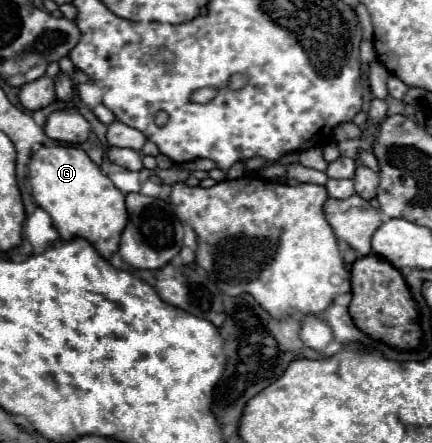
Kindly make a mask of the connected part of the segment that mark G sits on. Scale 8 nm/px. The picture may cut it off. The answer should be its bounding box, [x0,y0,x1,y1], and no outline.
[28,146,128,260]

